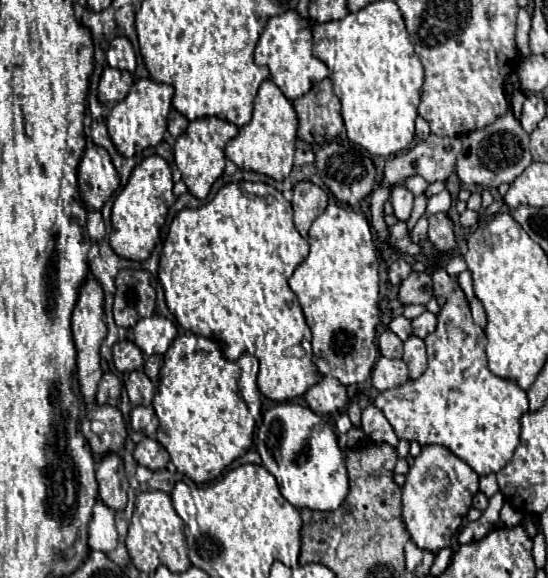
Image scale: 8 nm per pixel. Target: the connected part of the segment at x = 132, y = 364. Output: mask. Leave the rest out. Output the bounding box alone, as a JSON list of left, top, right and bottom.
[114,340,144,372]

